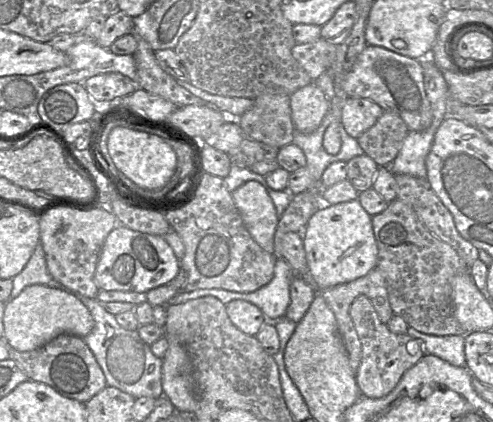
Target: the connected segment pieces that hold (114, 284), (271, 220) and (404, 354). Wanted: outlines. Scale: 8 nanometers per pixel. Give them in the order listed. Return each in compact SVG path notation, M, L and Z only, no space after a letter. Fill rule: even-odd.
M118 224L103 244L94 277L100 290L145 294L150 289L169 283L179 270L180 261L163 236L131 230Z
M250 180L231 196L251 237L263 250L273 254L279 217L266 189L259 182Z
M358 296L350 306L350 316L361 343L362 352L355 380L362 396L378 399L389 394L404 373L424 356L423 343L407 334L391 332L381 322L372 303L365 296Z

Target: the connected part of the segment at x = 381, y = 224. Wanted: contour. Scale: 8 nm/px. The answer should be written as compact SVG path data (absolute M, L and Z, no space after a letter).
M395 199L387 208L372 216L374 238L378 246L377 266L386 281L388 299L393 314L402 317L408 326L435 336L465 335L453 312L451 279L468 268L457 252L435 237L418 219L411 206Z

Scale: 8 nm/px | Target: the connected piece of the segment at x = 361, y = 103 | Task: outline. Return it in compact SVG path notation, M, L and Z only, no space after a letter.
M348 97L342 108L340 123L351 137L357 139L377 122L383 112L370 99Z

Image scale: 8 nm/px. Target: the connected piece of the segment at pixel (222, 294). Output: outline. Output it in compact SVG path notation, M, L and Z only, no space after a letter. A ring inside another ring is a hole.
M277 259L271 281L253 292L233 292L224 289L197 289L191 292L180 291L167 306L183 304L196 298L213 296L223 304L232 300L245 300L257 306L267 322L275 322L283 317L290 303L290 283L298 276L286 260Z

